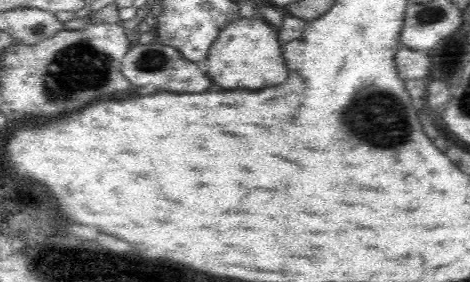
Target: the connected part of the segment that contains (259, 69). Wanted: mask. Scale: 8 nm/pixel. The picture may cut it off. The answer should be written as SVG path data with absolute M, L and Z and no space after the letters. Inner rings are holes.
M262 17L237 18L225 29L208 49L207 73L221 89L263 89L283 83L287 77L284 50L273 31Z

